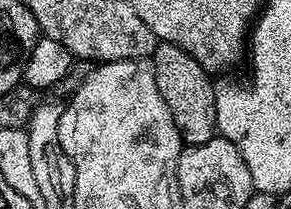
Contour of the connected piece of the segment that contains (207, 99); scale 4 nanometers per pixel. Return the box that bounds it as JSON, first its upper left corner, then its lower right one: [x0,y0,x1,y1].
[153,42,217,145]

